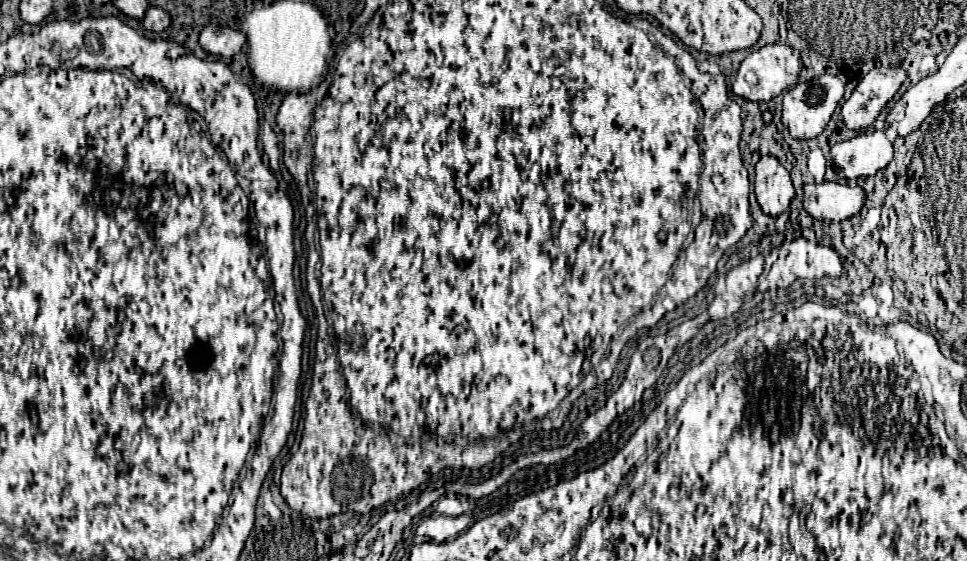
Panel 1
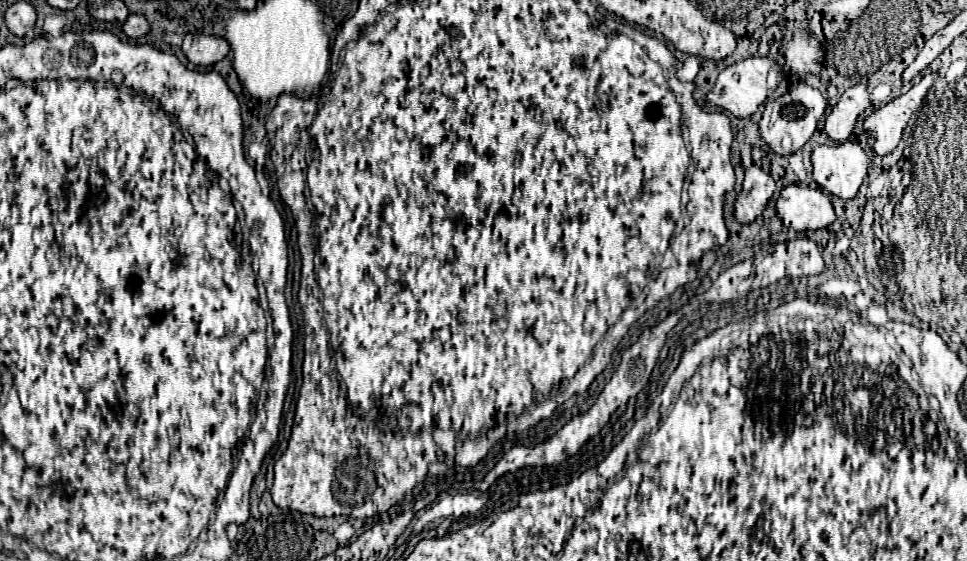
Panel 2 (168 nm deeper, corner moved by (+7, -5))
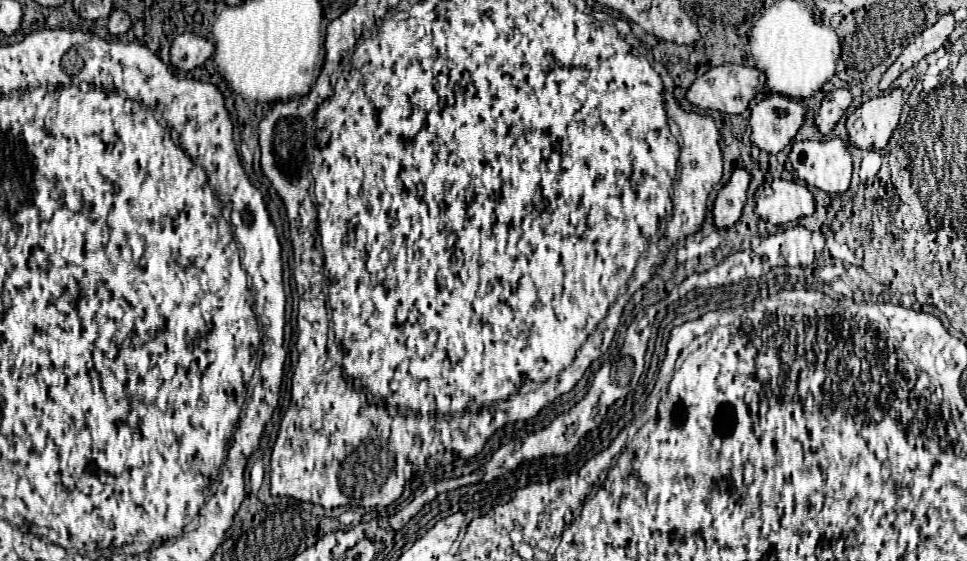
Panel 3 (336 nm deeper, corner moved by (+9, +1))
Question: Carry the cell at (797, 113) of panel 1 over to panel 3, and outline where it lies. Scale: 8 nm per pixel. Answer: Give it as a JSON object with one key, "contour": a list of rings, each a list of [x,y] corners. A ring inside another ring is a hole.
{"contour":[[[769,94],[751,106],[751,142],[769,154],[779,154],[805,122],[805,106],[781,94]]]}

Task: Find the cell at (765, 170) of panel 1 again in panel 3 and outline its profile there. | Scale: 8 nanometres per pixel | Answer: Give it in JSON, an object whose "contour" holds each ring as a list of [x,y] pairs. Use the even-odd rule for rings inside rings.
{"contour":[[[739,168],[733,172],[731,180],[719,190],[715,208],[713,208],[715,224],[719,228],[731,228],[741,218],[741,210],[747,202],[747,190],[751,180],[753,180],[753,174],[745,168]]]}

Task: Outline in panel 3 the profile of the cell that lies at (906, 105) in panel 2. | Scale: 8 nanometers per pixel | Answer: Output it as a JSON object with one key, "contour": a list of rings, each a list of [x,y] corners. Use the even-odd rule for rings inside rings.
{"contour":[[[903,88],[863,102],[849,118],[847,132],[857,148],[881,150],[895,132],[903,106]]]}

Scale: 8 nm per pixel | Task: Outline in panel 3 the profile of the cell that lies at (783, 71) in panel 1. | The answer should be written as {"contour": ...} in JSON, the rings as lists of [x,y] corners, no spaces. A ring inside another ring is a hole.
{"contour":[[[723,64],[717,68],[709,68],[701,78],[693,82],[687,90],[687,100],[705,110],[719,110],[727,114],[743,114],[749,108],[749,102],[757,92],[765,88],[765,74],[755,66],[743,64]]]}

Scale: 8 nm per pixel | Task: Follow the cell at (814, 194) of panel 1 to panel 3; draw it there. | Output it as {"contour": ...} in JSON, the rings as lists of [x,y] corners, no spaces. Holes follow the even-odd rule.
{"contour":[[[773,180],[765,182],[757,194],[755,212],[769,224],[787,224],[815,212],[815,196],[807,186],[793,180]]]}

